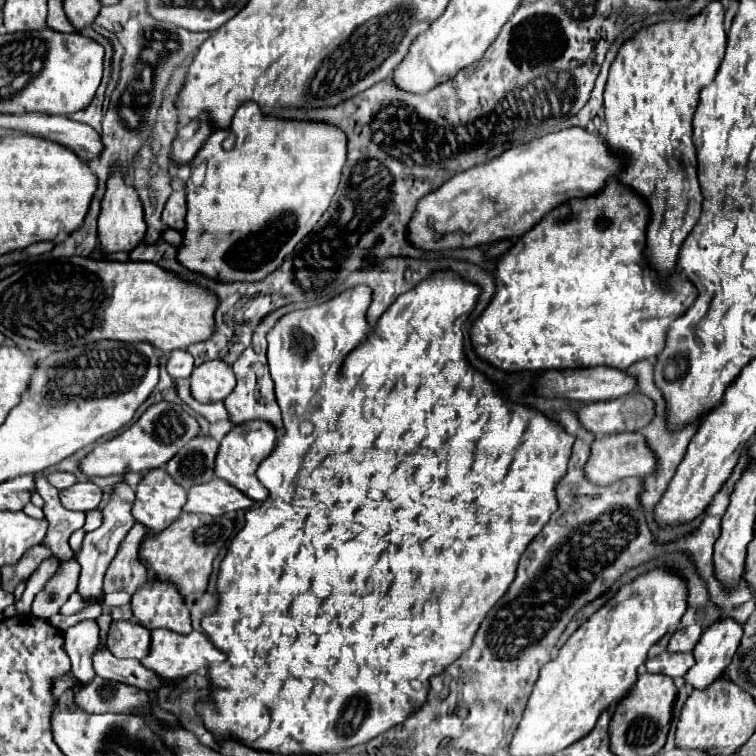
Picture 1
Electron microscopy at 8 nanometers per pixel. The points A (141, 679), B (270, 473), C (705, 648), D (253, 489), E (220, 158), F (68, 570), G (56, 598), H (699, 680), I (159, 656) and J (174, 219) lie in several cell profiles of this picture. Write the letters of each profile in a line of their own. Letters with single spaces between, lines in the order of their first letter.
A
B
C H
D
E
F G
I
J

